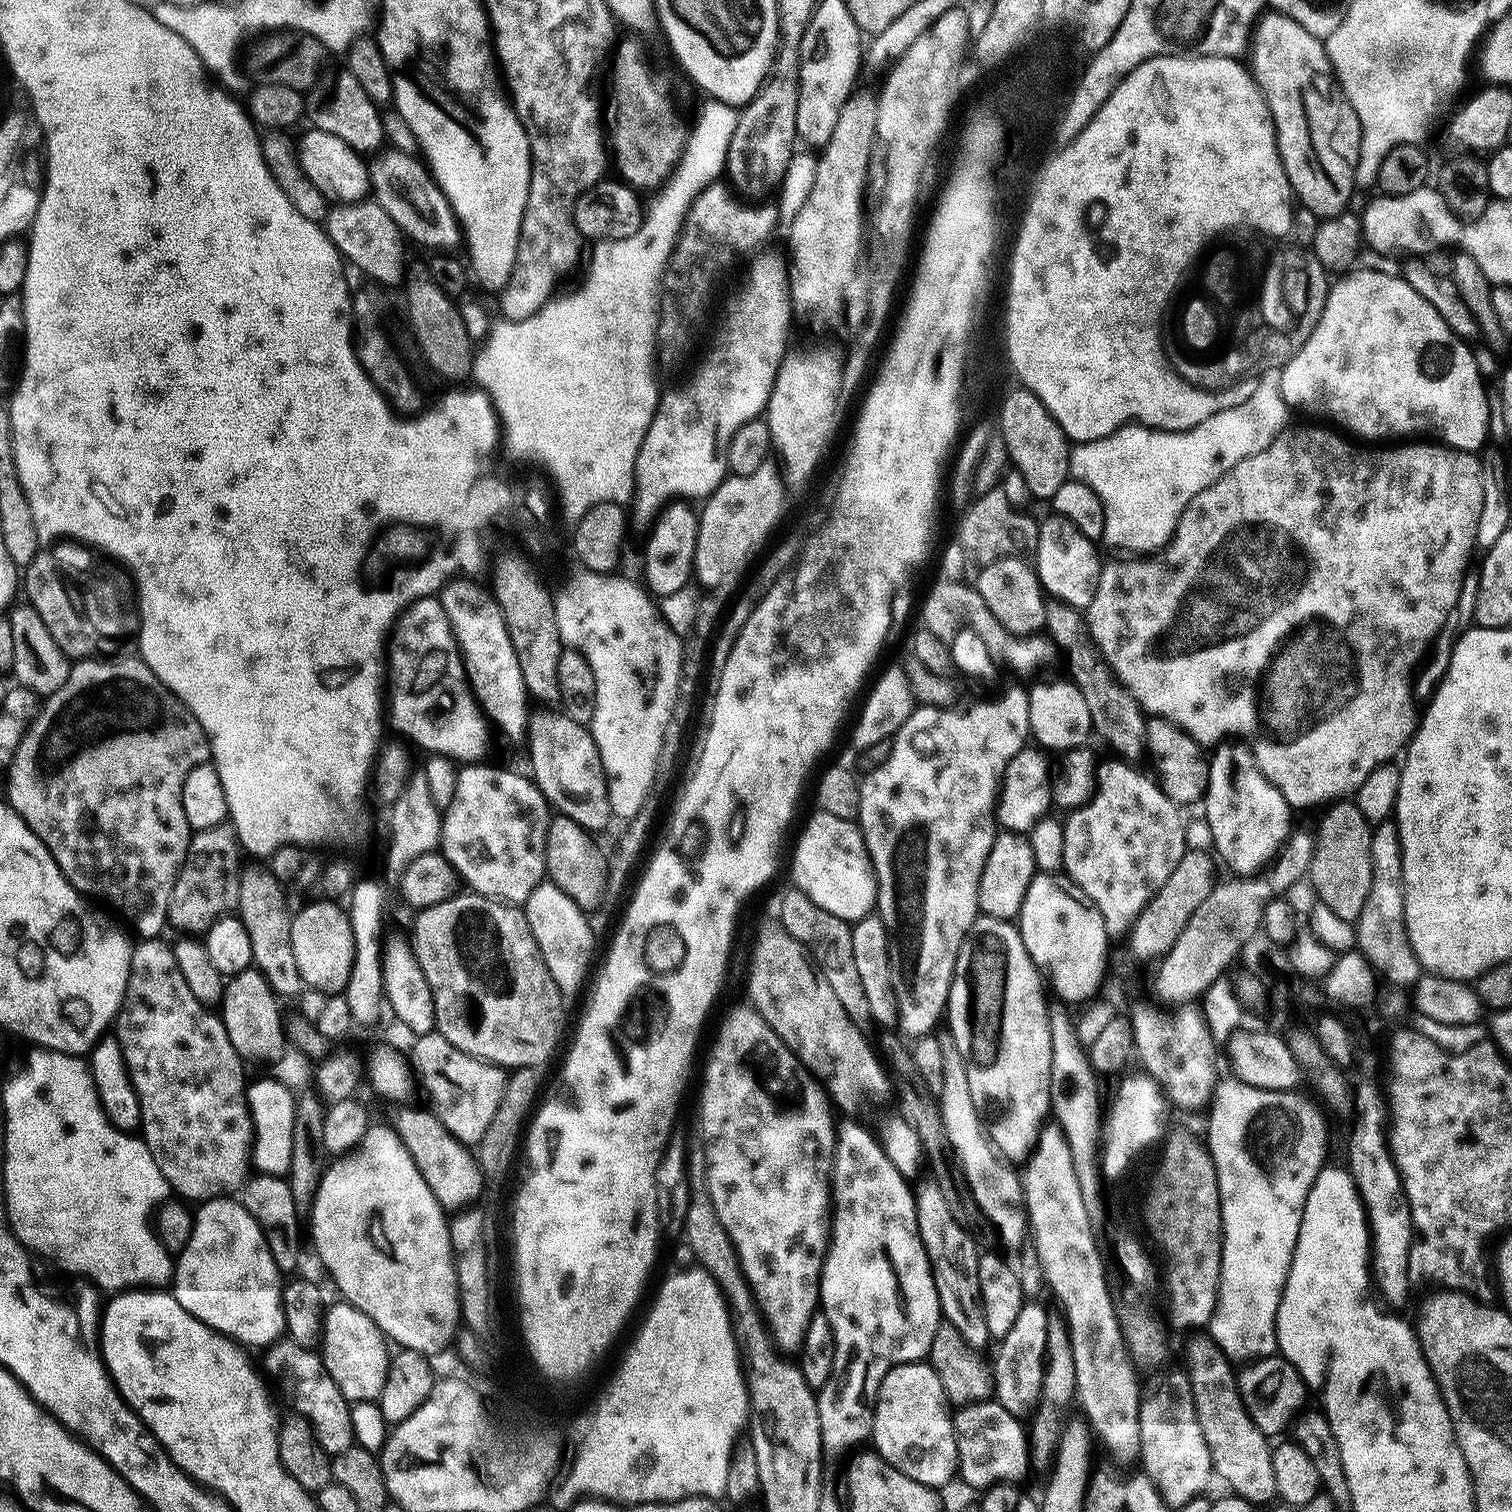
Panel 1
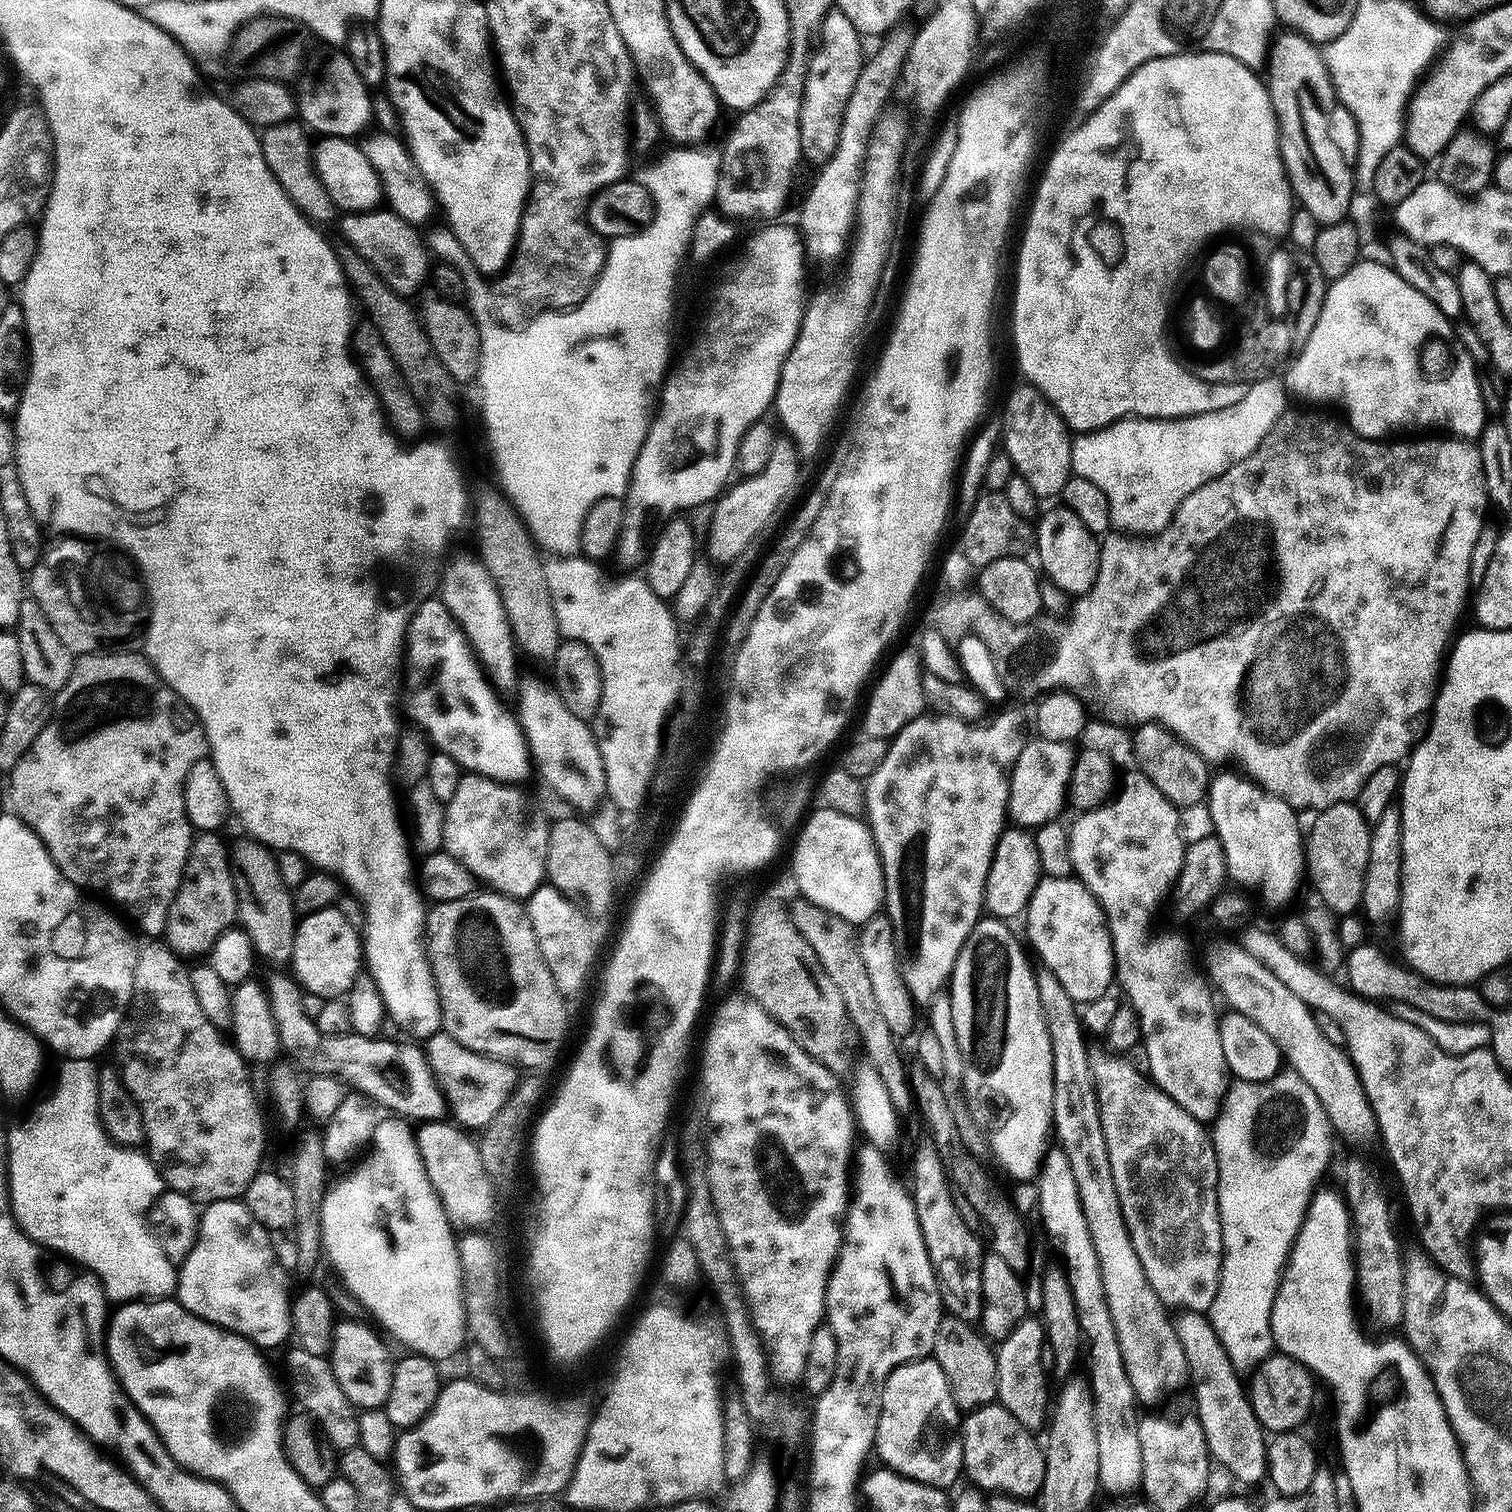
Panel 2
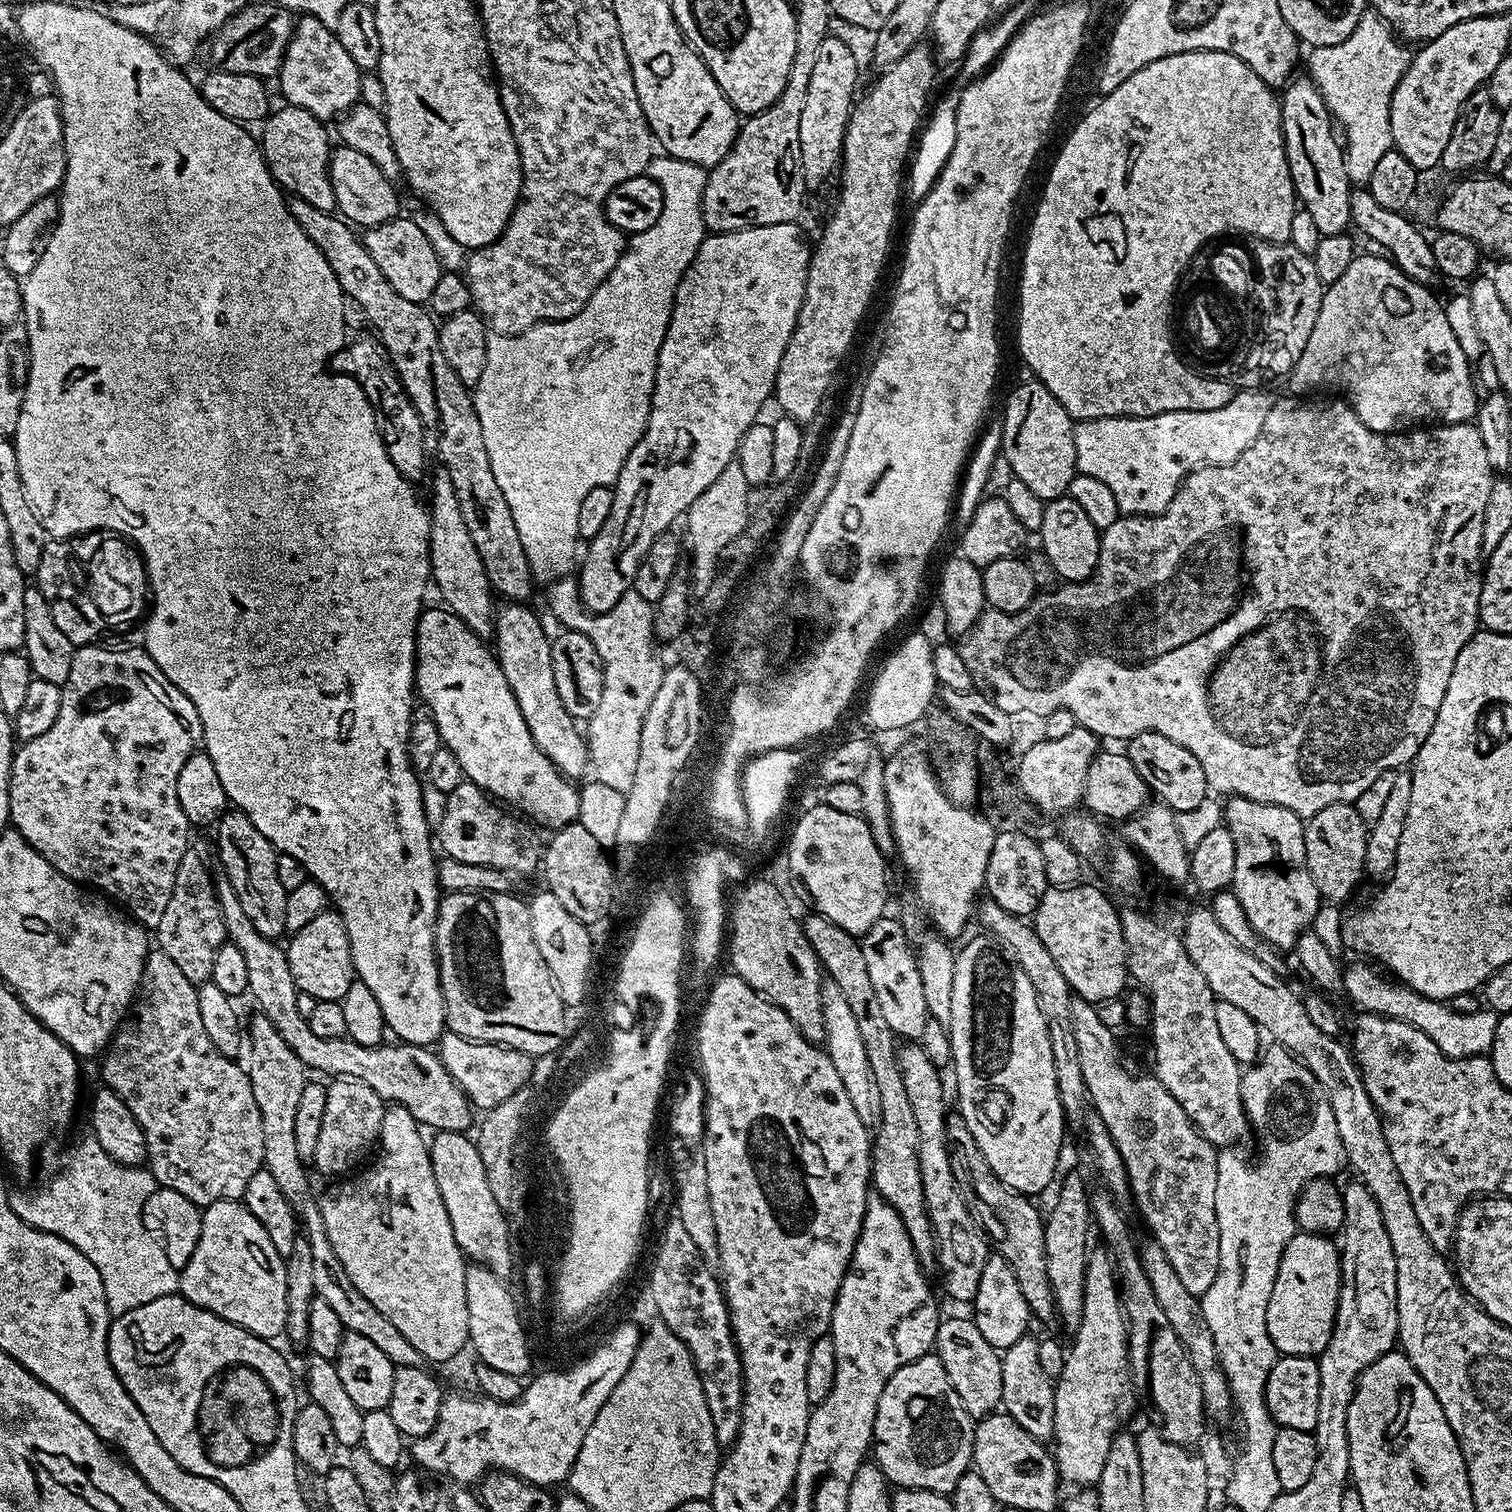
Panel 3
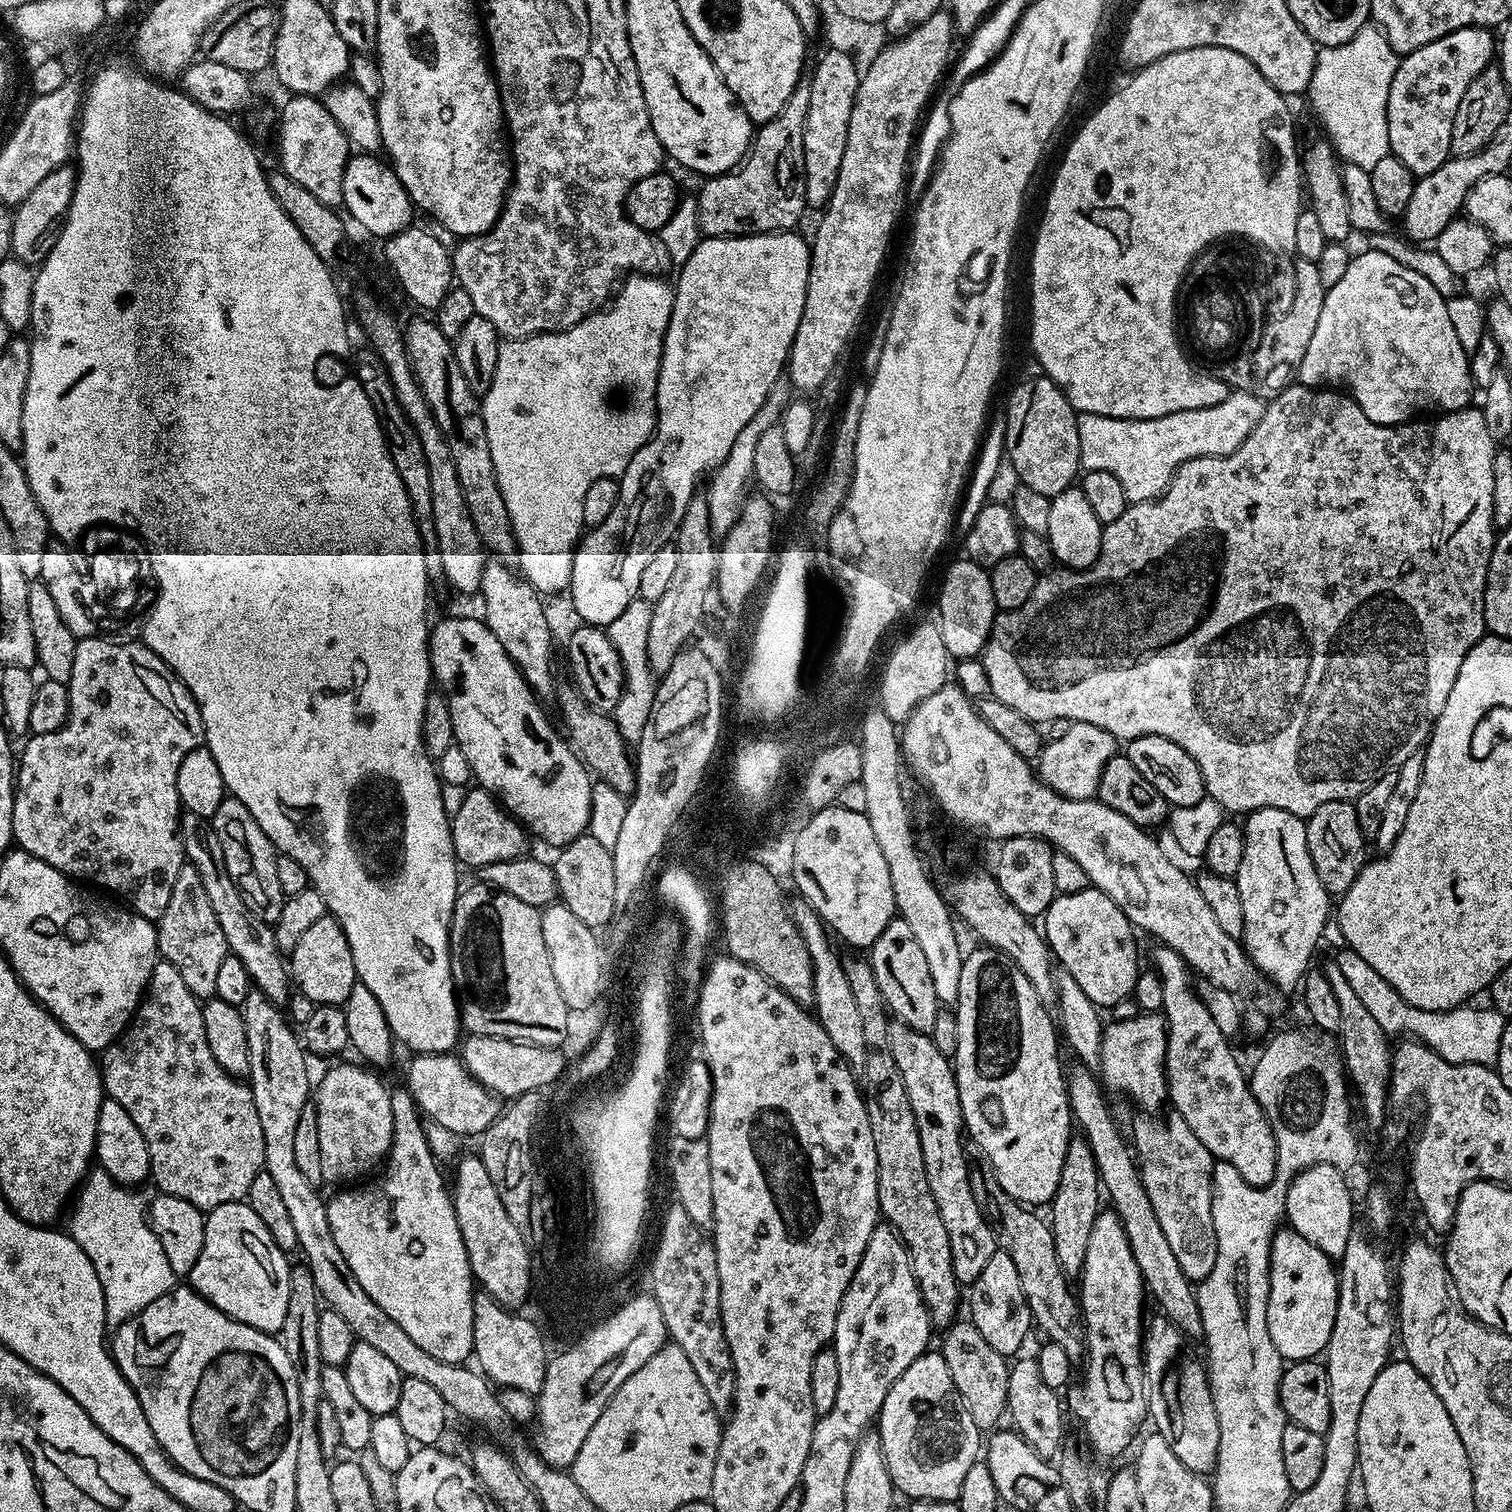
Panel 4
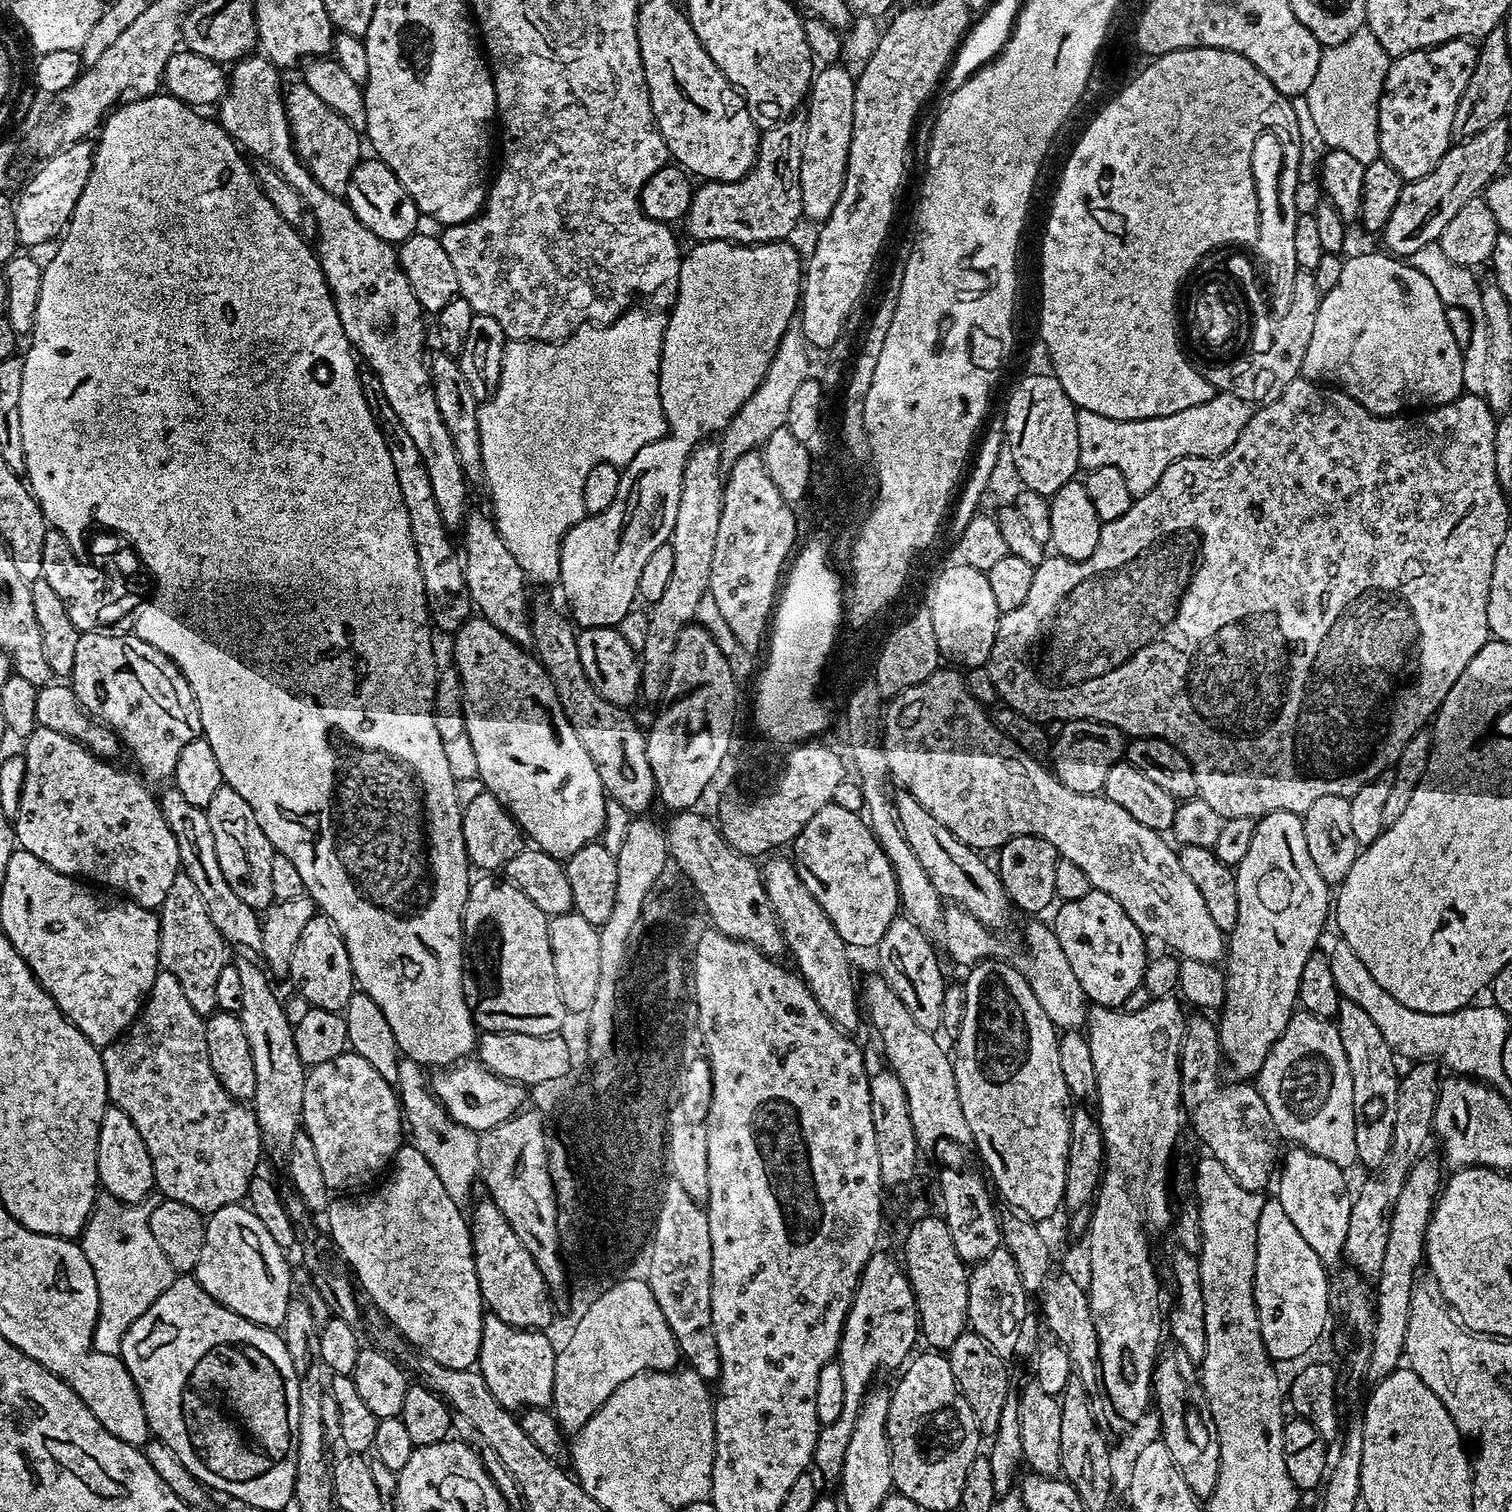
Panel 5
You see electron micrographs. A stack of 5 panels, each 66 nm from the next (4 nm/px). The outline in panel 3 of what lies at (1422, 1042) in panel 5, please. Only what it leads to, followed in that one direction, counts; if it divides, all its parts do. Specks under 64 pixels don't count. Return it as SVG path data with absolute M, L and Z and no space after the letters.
M1356 964L1353 968L1343 969L1343 995L1348 995L1360 1012L1372 1012L1376 1016L1385 1016L1391 1020L1410 1022L1410 1026L1418 1026L1450 1058L1466 1058L1487 1053L1494 1042L1497 1013L1491 1010L1479 1010L1474 1013L1460 1013L1458 1009L1439 1000L1432 1000L1413 992L1411 988L1395 982L1393 979L1379 976L1372 968L1364 964Z

